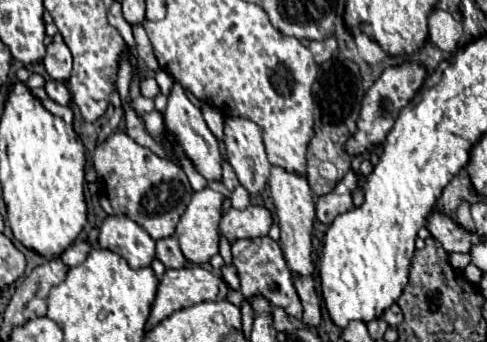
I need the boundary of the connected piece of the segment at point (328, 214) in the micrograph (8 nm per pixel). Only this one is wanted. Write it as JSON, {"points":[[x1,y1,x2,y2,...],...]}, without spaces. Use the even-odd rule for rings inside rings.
{"points":[[350,170,348,174,344,174,344,178,336,184,336,188,332,192,328,192,328,194,324,194,316,200,316,218,322,224,330,226,338,214,348,212,350,208,354,208,352,190,358,184,358,176,360,174]]}

